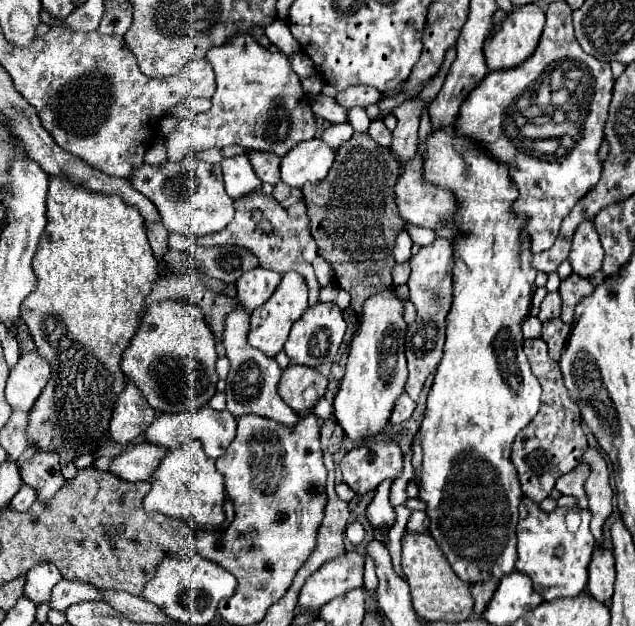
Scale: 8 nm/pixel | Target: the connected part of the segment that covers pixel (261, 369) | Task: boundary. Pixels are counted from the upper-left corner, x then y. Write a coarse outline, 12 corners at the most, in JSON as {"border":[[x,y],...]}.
{"border":[[226,314],[228,412],[298,422],[276,392],[282,368],[248,344],[250,314]]}

